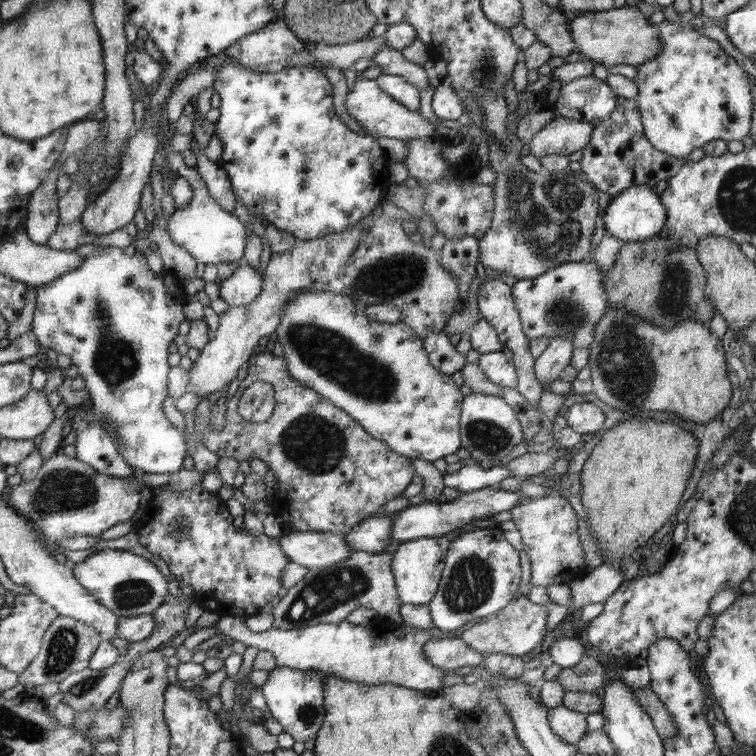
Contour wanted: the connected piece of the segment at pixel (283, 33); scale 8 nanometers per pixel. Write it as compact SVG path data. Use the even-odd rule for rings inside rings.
M277 18L262 30L232 43L224 54L252 70L258 70L260 66L272 66L274 69L305 46L306 42L297 37L283 20Z

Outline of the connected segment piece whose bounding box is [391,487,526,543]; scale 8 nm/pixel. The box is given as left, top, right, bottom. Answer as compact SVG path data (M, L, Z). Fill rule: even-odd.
M486 487L472 492L461 493L453 501L441 503L426 500L415 506L408 506L393 515L391 522L391 540L408 542L426 537L439 537L453 530L460 529L464 524L472 523L476 519L489 518L493 514L514 508L522 499L526 498L522 491L508 492L497 487Z

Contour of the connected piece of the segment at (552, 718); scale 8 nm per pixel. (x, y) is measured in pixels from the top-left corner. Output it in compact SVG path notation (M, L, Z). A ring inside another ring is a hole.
M564 706L552 708L548 713L551 729L564 741L576 745L588 732L587 715Z

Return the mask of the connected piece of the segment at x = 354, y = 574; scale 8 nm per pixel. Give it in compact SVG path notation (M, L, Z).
M354 551L338 564L326 566L326 568L309 569L296 586L288 589L288 594L279 600L275 606L275 611L271 612L271 616L274 618L273 629L288 631L316 624L338 624L346 621L348 614L356 608L371 608L377 612L378 617L388 616L388 619L402 623L402 617L399 613L399 604L402 602L399 599L394 573L390 566L392 555L383 552Z

